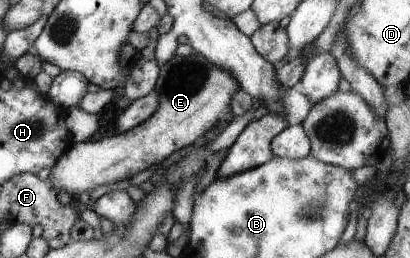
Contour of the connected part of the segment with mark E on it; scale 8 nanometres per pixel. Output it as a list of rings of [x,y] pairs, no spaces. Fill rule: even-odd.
[[[190,53],[187,57],[173,55],[163,65],[159,65],[159,71],[154,82],[153,92],[156,93],[158,102],[156,110],[139,125],[133,126],[121,133],[110,134],[100,140],[73,140],[69,147],[64,150],[50,167],[50,174],[47,179],[51,182],[52,188],[58,192],[64,189],[73,199],[82,194],[90,193],[93,188],[100,184],[114,183],[118,180],[130,179],[141,170],[154,168],[172,152],[185,147],[209,130],[222,116],[223,110],[229,108],[231,96],[240,89],[236,79],[223,68],[214,66],[207,58],[198,53]]]

